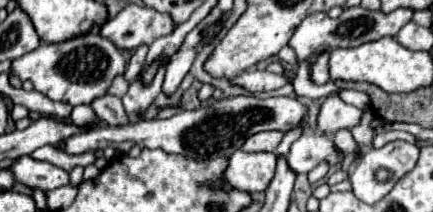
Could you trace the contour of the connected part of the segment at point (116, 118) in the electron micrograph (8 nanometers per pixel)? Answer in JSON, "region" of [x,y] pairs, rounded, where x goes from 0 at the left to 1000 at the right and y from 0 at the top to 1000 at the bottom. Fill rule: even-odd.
{"region":[[[245,443],[236,462],[222,462],[212,481],[212,509],[222,528],[222,547],[231,557],[231,575],[249,585],[249,594],[286,594],[296,585],[296,547],[282,509],[282,472],[273,453]]]}

